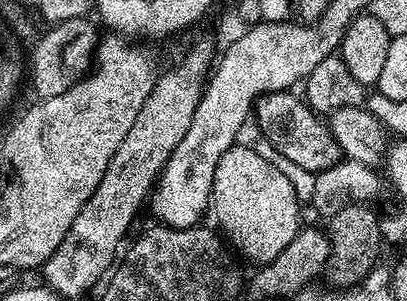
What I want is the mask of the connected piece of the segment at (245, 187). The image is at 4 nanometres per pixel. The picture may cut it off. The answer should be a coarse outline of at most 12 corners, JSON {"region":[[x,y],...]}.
{"region":[[232,145],[210,208],[219,229],[266,265],[300,229],[293,179]]}

